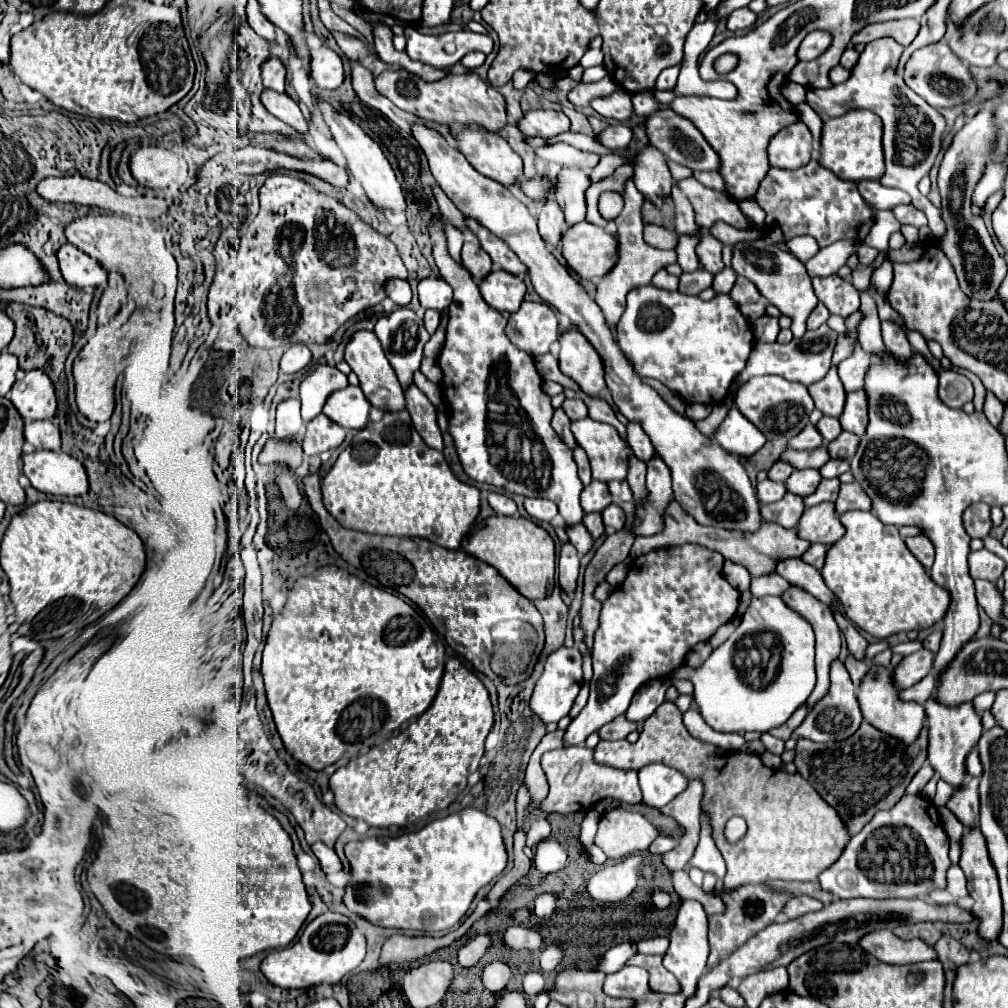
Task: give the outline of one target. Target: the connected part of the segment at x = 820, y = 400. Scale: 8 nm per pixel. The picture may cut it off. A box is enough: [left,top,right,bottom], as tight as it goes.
[808,367,846,417]

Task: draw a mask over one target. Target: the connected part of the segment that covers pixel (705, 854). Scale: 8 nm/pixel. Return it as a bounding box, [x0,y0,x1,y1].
[690,813,726,879]

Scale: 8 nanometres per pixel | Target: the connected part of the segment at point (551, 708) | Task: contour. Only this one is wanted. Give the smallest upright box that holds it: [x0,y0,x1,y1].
[530,645,582,723]

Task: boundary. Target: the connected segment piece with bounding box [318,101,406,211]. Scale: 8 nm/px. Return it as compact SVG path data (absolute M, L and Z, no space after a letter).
M318 101L318 107L326 119L326 123L330 125L330 131L334 135L334 139L338 141L340 151L344 153L346 161L348 161L348 169L352 173L352 177L356 181L362 183L368 199L372 201L372 205L376 209L390 209L390 211L406 211L406 197L402 191L402 185L396 179L396 173L392 169L392 165L388 163L386 155L382 153L380 145L376 141L372 141L356 123L352 123L348 117L338 115L326 101Z

